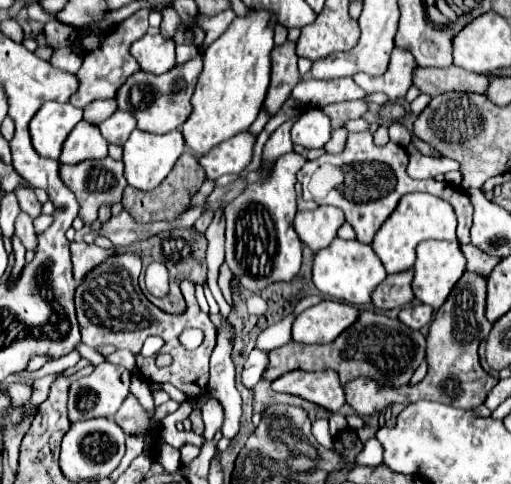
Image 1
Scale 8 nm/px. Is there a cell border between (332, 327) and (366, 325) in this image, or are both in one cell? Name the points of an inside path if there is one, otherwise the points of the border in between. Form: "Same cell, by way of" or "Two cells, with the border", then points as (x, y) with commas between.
Two cells, with the border (293, 340), (296, 340), (298, 343), (305, 343), (306, 345), (332, 344), (346, 329), (356, 324), (361, 309)

